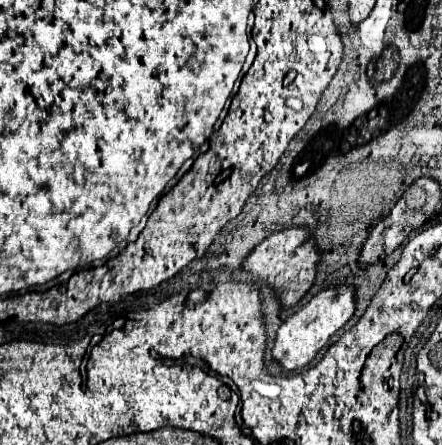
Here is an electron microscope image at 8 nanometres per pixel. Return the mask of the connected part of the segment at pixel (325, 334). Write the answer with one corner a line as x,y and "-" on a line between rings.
341,283
335,289
325,289
317,293
305,307
301,307
297,313
293,313
277,331
273,357
281,361
287,369
301,369
305,367
331,339
333,333
337,333
355,313
355,287

